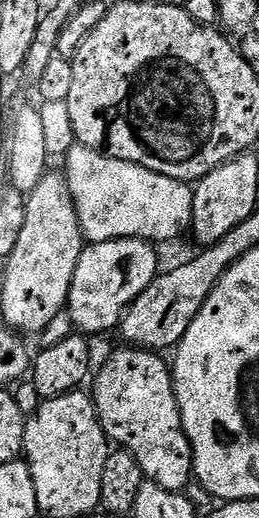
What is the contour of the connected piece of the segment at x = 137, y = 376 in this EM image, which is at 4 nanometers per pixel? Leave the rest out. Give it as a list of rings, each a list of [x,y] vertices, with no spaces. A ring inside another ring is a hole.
[[[124,347],[126,348],[116,351],[110,360],[103,363],[108,371],[101,378],[101,401],[94,404],[97,419],[108,440],[116,438],[138,448],[140,469],[149,479],[153,478],[164,490],[180,492],[185,479],[178,476],[178,472],[184,470],[184,474],[188,474],[188,446],[184,446],[186,438],[182,436],[181,430],[176,430],[176,410],[172,410],[172,393],[168,394],[170,376],[164,378],[166,366],[163,357],[155,358],[155,353],[144,348]]]

